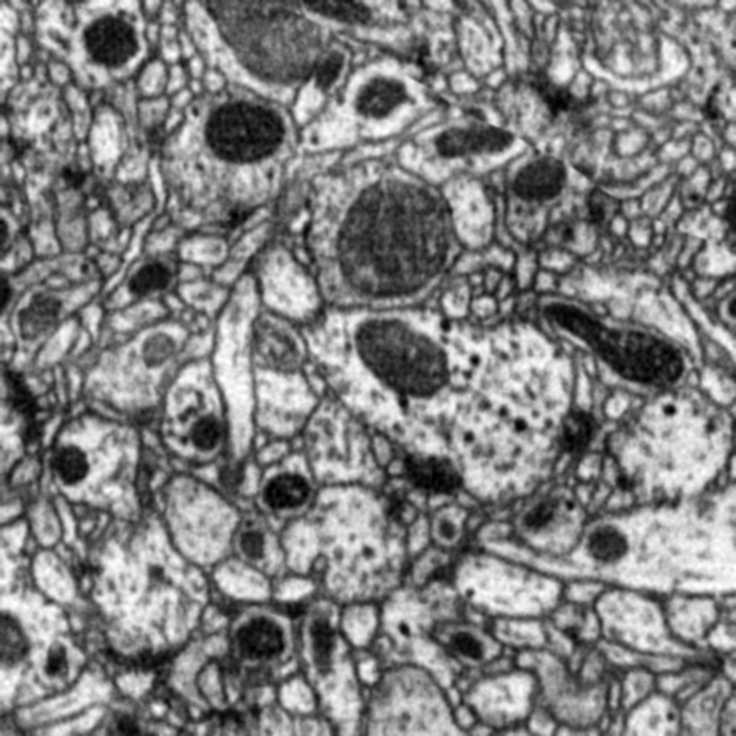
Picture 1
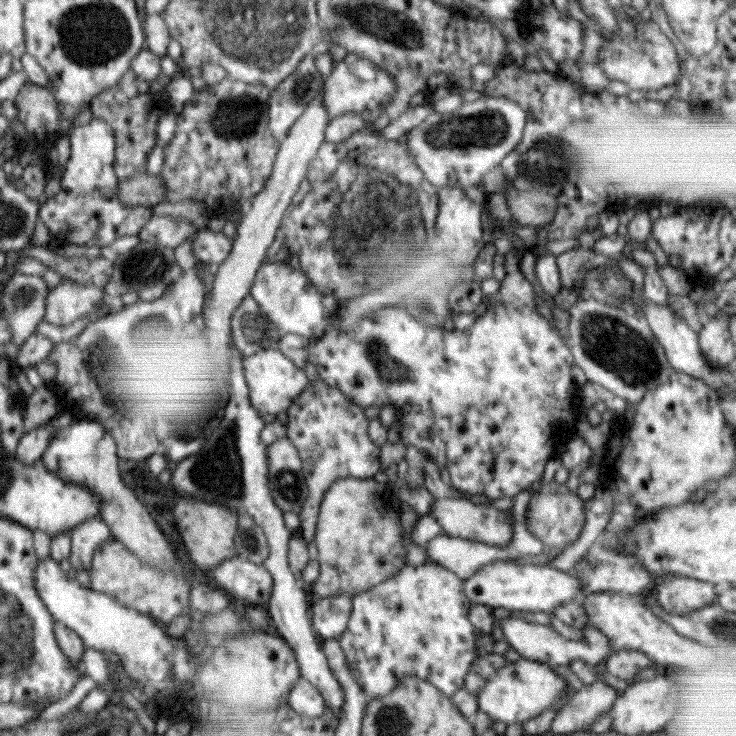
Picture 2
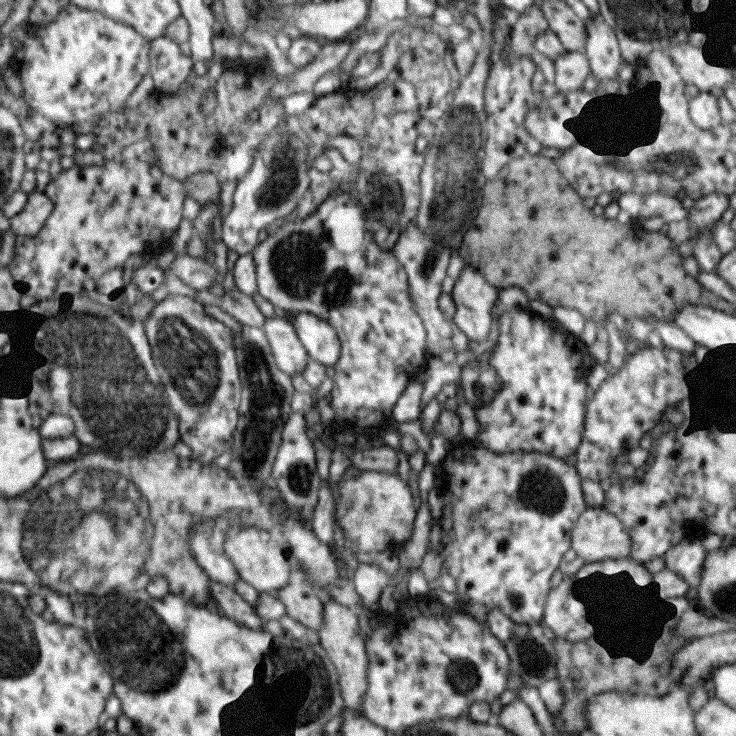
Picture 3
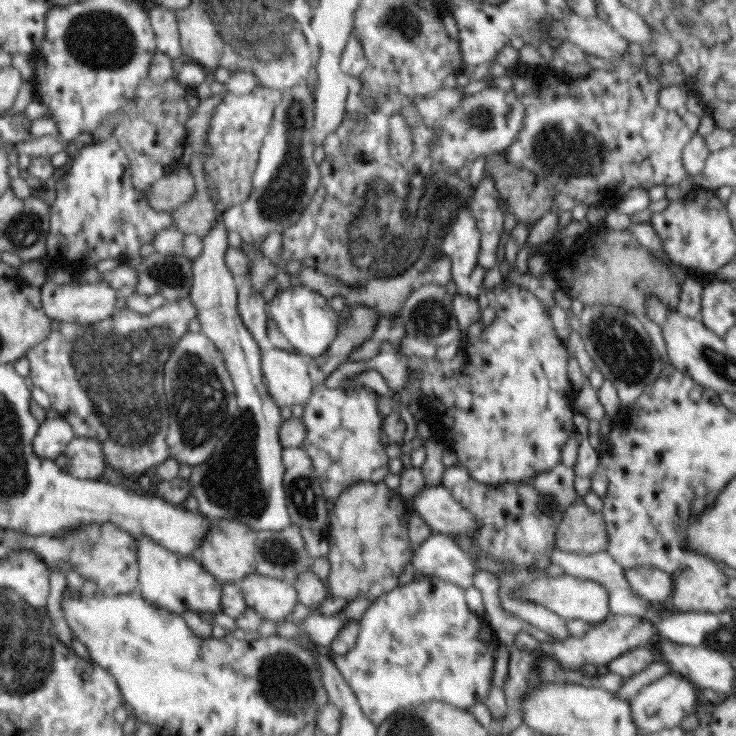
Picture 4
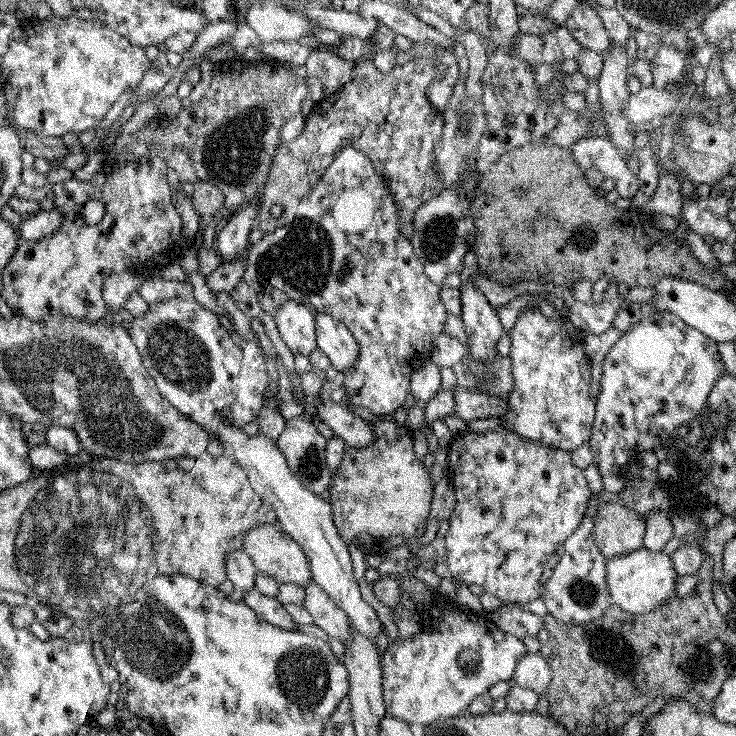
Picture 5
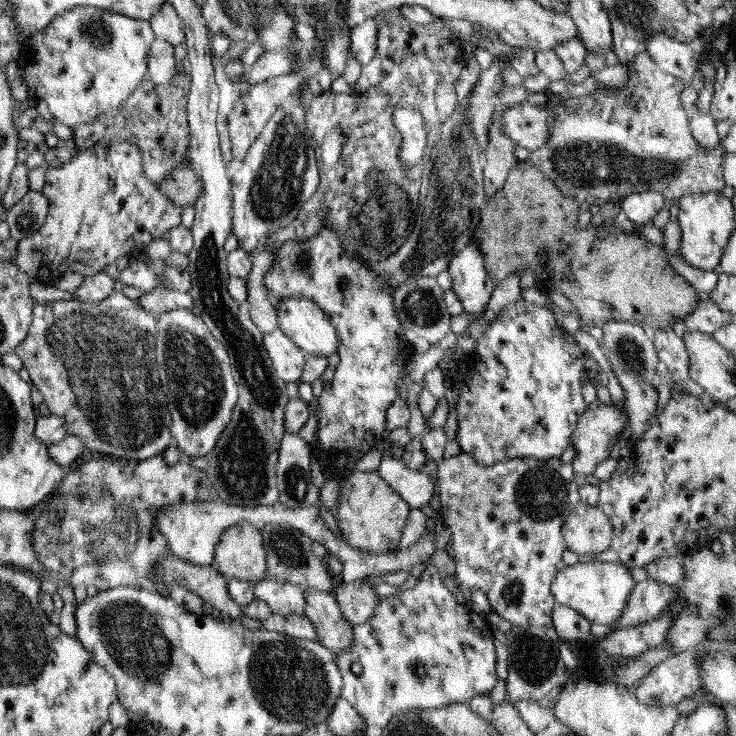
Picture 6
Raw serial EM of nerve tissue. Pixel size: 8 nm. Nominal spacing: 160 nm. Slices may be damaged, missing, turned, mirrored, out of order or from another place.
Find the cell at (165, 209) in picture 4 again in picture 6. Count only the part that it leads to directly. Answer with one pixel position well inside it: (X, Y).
(183, 187)

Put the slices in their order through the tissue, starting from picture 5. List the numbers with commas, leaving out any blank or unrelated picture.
5, 3, 6, 4, 2, 1

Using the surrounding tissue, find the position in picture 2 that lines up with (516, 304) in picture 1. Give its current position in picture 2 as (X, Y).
(502, 296)

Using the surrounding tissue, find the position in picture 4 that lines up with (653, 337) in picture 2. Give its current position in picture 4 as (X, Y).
(647, 329)

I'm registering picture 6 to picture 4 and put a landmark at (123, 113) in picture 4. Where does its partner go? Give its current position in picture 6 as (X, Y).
(117, 105)

